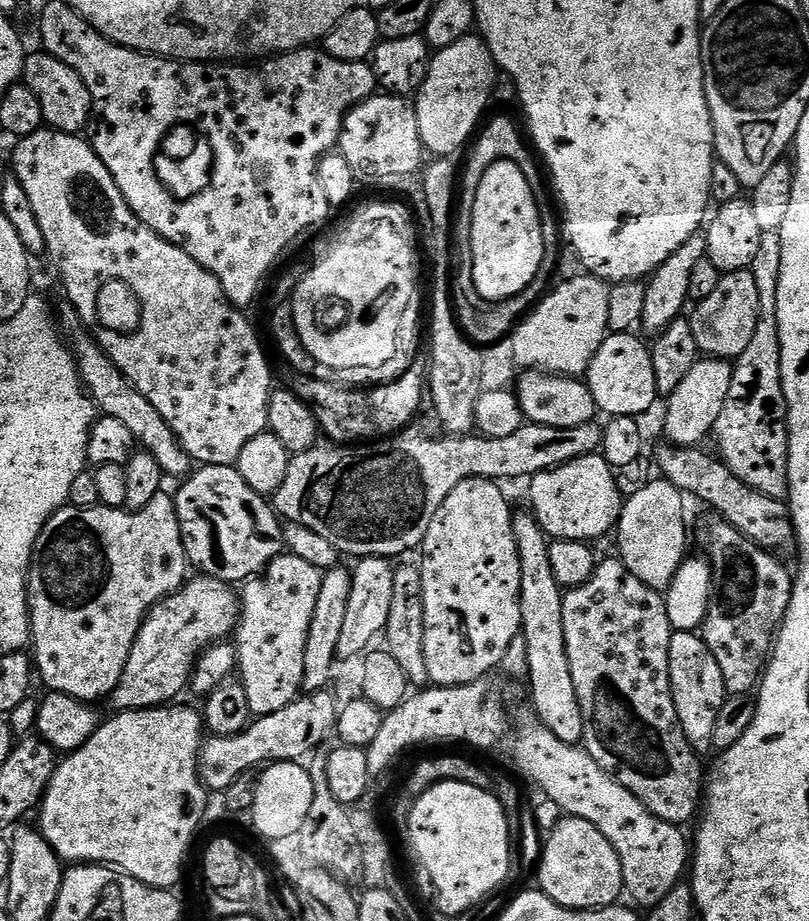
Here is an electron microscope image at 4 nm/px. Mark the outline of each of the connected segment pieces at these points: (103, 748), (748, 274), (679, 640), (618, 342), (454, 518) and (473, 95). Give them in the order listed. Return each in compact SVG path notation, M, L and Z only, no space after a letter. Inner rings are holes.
M161 706L159 708L142 708L139 712L116 712L113 720L105 719L99 730L78 751L65 755L56 765L56 773L50 786L44 792L44 799L39 805L40 824L38 830L44 836L45 842L51 846L61 861L69 865L98 864L111 866L132 876L138 882L147 884L149 888L175 889L176 883L183 874L184 859L192 848L192 839L204 820L204 811L208 808L210 793L200 780L200 750L206 740L206 729L199 711L192 708L176 708L177 706Z
M751 270L723 273L714 292L695 308L690 323L701 353L708 358L735 361L746 350L750 338L754 338L754 326L758 326L758 286L754 283L754 274Z
M673 631L670 638L670 686L674 698L674 710L678 710L678 722L682 726L682 734L686 734L686 742L698 754L711 753L718 714L722 711L729 694L726 690L726 682L722 682L722 666L718 666L718 658L710 654L710 646L706 646L703 635L696 632Z
M613 332L605 336L598 354L590 362L586 373L586 383L590 394L594 394L594 402L601 413L604 412L608 418L616 416L642 417L643 412L648 412L652 408L652 403L658 400L656 383L654 382L654 362L649 345L636 337L632 332Z
M464 480L438 506L438 514L434 514L434 522L430 522L430 530L426 530L422 553L424 557L418 561L422 574L422 610L424 611L424 653L426 654L426 670L428 679L433 685L442 688L457 688L463 684L472 684L475 680L483 680L489 675L491 668L499 669L504 662L504 656L512 650L512 643L520 631L520 559L518 546L512 529L513 505L508 505L499 483L491 480Z
M476 34L462 37L454 42L454 46L441 48L431 57L428 76L419 92L415 93L414 105L418 118L418 134L421 135L423 147L429 153L432 151L433 157L455 157L455 152L460 147L463 149L473 139L474 133L485 119L484 111L493 99L497 73L495 58L484 45L483 39Z

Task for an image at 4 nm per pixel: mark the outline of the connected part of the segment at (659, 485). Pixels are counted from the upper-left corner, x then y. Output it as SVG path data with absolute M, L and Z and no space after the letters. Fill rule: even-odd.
M661 478L623 501L620 522L614 529L614 537L620 543L618 558L626 570L646 586L668 589L686 559L684 547L688 544L688 528L684 525L684 500L685 493Z

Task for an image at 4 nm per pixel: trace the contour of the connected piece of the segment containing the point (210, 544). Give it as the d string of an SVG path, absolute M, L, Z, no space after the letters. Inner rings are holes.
M205 464L181 484L174 492L176 517L189 565L197 573L236 586L261 575L285 551L284 528L275 507L250 490L246 478L233 465Z

